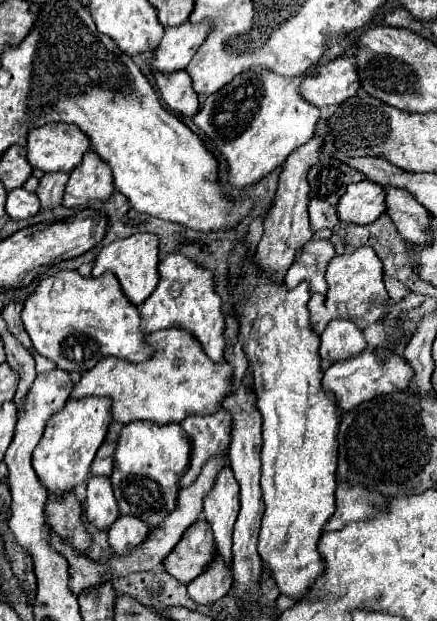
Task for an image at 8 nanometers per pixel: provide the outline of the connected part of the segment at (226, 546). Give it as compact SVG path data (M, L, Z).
M224 466L218 472L210 492L204 496L204 516L206 522L212 526L216 538L216 550L226 560L226 564L232 562L232 552L230 552L232 528L238 510L240 510L240 488L230 466Z

